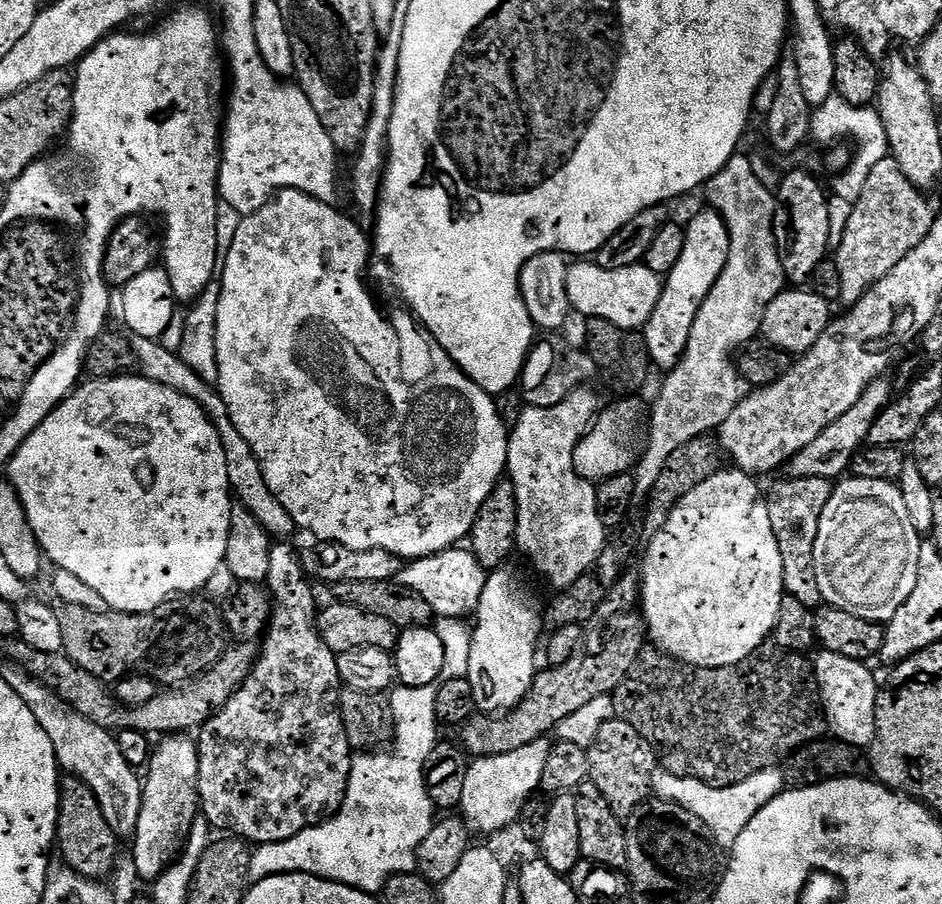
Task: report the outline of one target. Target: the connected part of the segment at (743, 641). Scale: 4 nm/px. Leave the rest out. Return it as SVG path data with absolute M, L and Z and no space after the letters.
M721 470L714 473L706 482L694 486L692 494L684 499L684 503L676 507L670 514L666 526L659 528L651 537L648 549L644 552L644 565L638 568L640 577L640 607L644 614L646 636L661 652L681 660L694 668L721 668L734 666L742 662L742 658L750 658L758 646L762 646L775 633L778 622L778 606L782 606L784 591L784 571L782 570L782 550L778 550L778 538L774 538L774 526L770 526L770 510L765 493L760 493L760 488L755 479L748 473L739 470Z

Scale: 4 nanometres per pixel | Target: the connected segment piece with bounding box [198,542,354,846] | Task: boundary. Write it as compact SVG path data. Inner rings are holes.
M288 542L273 543L270 550L270 574L266 581L269 596L272 597L272 617L268 620L266 635L262 640L262 651L252 668L252 673L242 682L242 686L226 702L226 706L216 709L203 728L198 732L198 747L200 761L198 762L198 790L200 791L200 812L208 820L213 829L221 828L221 833L231 834L253 845L286 842L294 838L294 834L302 834L302 830L313 828L316 824L323 824L331 820L344 805L346 790L350 782L350 770L354 759L354 749L348 740L346 726L342 722L340 713L340 694L342 685L338 674L337 653L326 646L326 642L318 631L318 607L316 608L316 592L313 581L305 574L304 565L300 563L299 551L291 548Z

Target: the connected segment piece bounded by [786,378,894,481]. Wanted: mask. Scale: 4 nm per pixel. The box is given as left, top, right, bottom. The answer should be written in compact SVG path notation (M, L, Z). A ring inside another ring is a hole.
M881 378L875 380L870 386L866 386L862 398L858 402L854 402L854 406L850 406L850 410L846 414L842 414L842 418L838 418L838 422L826 426L826 430L822 430L822 434L818 434L818 438L814 438L814 442L810 442L810 446L806 446L801 452L794 454L786 465L787 475L793 480L822 478L835 481L837 478L843 477L851 469L854 453L865 447L870 426L874 426L880 411L888 405L889 400L893 399L893 385L891 383L888 385L886 381L887 379Z

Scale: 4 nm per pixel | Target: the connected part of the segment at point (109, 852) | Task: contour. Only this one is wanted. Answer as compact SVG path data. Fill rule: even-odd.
M65 775L60 781L60 817L56 823L56 839L58 852L70 868L81 872L87 880L103 881L104 876L112 872L116 864L116 843L118 837L110 830L110 822L106 822L106 814L102 814L102 806L98 798L94 798L94 790L86 786L77 776Z

